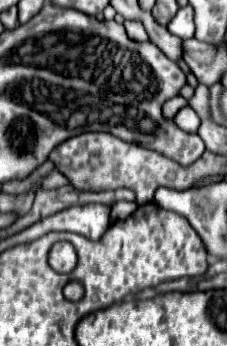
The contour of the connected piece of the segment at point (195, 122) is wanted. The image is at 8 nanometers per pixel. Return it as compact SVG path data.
M184 106L176 116L174 116L176 124L180 130L184 132L196 132L198 126L200 126L200 116L190 108L190 106Z

